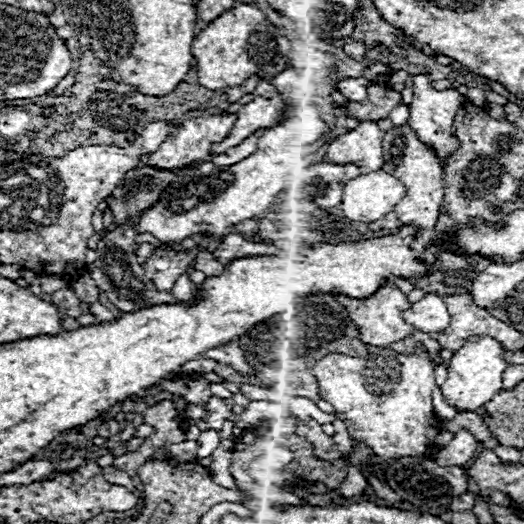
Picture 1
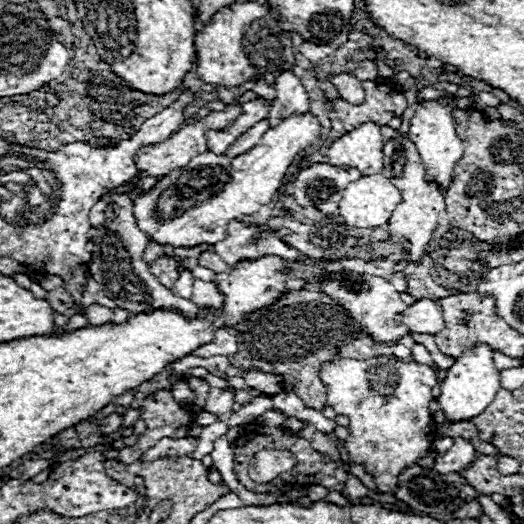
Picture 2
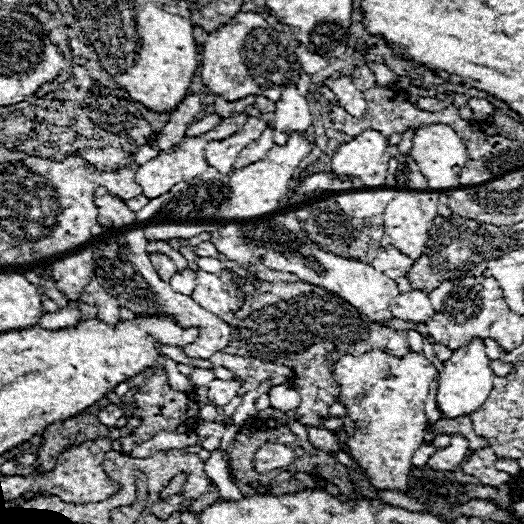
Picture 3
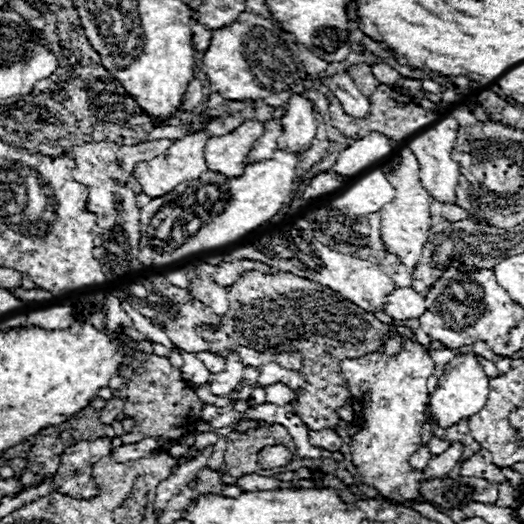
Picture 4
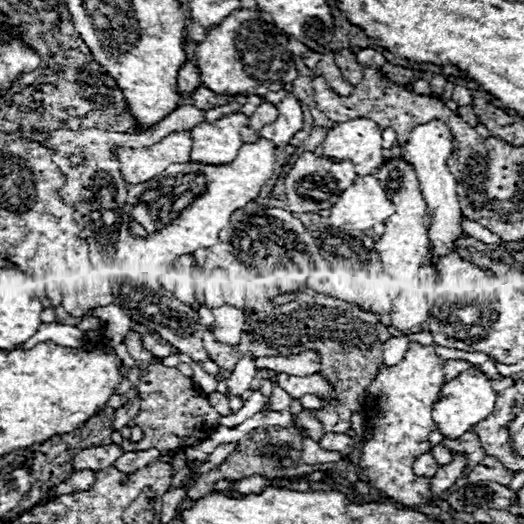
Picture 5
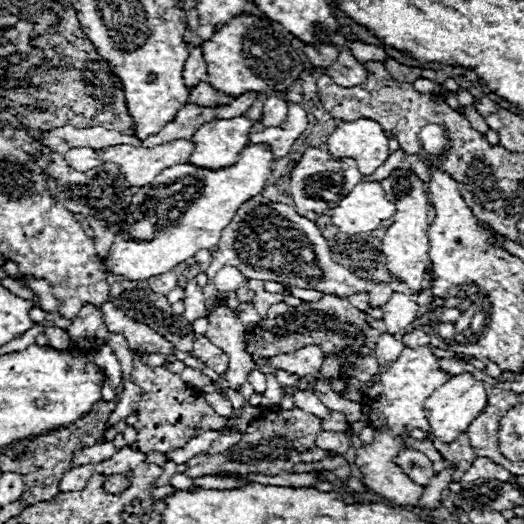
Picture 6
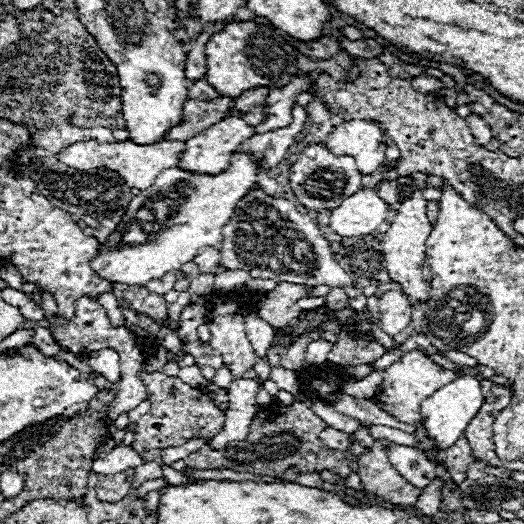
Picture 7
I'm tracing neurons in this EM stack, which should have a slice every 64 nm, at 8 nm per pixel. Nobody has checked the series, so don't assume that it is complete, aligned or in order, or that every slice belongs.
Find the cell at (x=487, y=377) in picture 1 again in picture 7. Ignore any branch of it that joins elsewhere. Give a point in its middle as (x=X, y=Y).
(x=447, y=413)

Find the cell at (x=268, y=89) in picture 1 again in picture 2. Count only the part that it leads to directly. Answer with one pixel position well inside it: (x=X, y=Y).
(x=261, y=89)

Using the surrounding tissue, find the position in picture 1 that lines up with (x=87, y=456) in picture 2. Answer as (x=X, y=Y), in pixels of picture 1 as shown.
(x=87, y=460)

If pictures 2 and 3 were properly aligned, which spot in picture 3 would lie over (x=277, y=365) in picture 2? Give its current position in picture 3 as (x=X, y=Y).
(x=276, y=362)

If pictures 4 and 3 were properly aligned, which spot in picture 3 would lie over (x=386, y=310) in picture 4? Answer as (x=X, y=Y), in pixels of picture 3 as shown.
(x=389, y=312)

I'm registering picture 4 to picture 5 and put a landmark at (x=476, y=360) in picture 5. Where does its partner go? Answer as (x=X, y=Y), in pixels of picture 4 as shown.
(x=466, y=351)

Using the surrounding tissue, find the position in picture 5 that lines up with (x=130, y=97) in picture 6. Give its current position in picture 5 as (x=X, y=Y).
(x=124, y=97)

